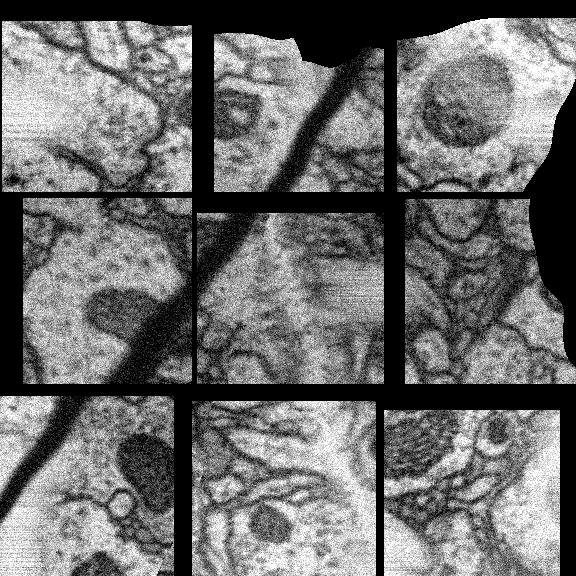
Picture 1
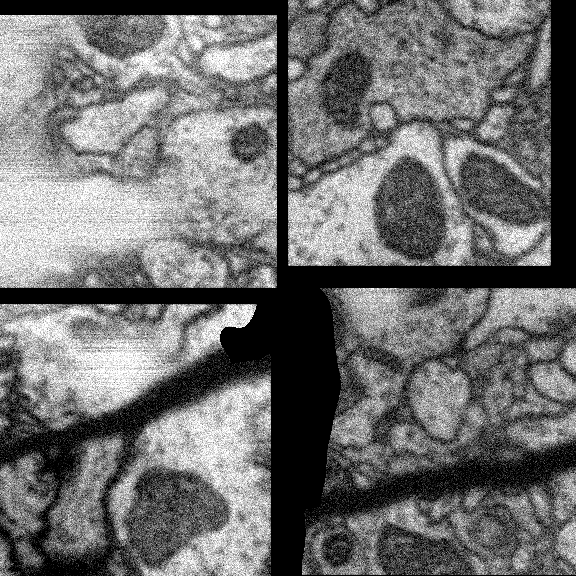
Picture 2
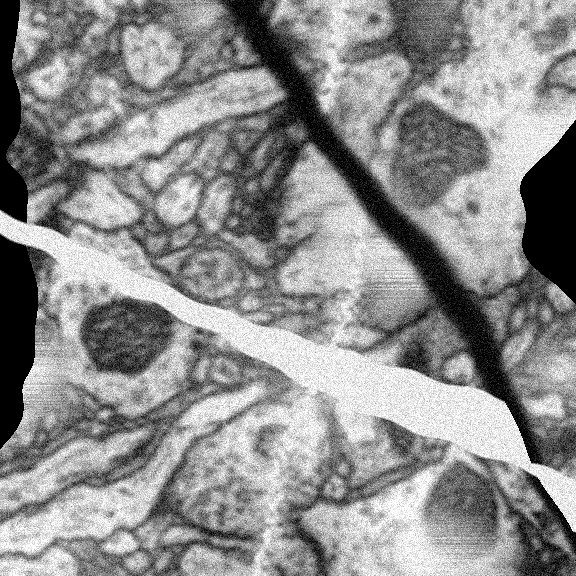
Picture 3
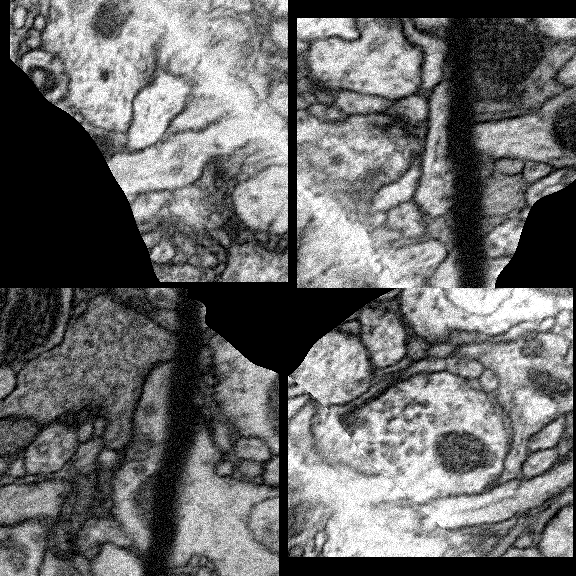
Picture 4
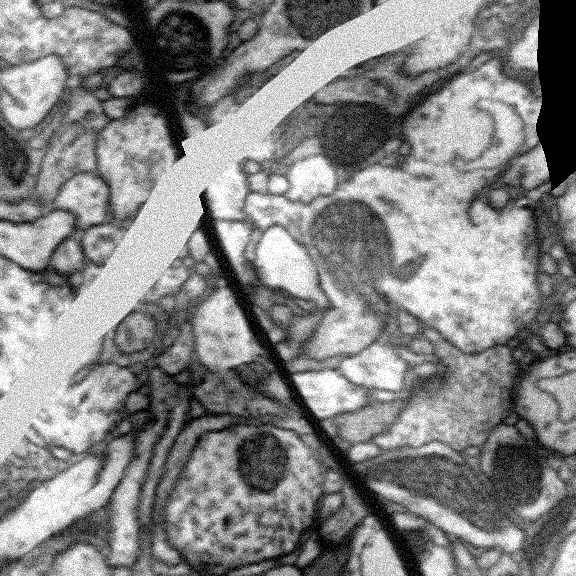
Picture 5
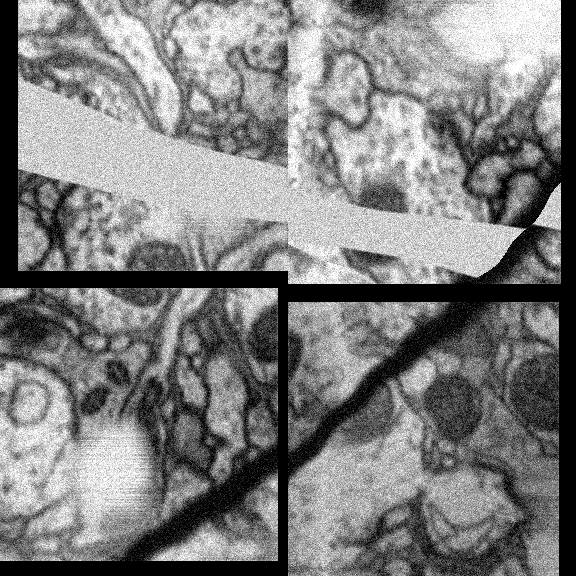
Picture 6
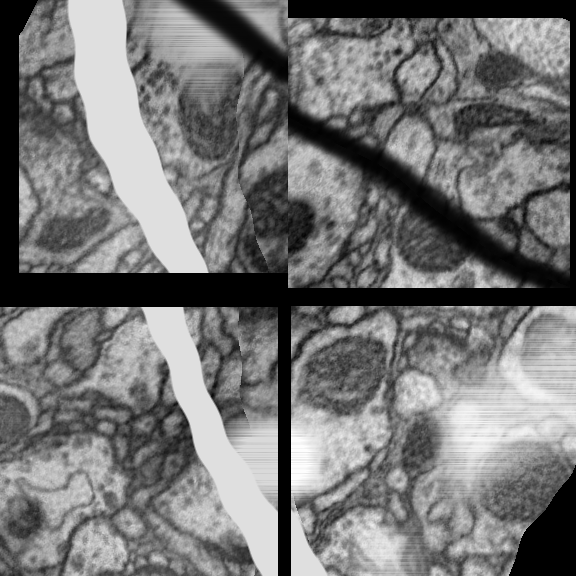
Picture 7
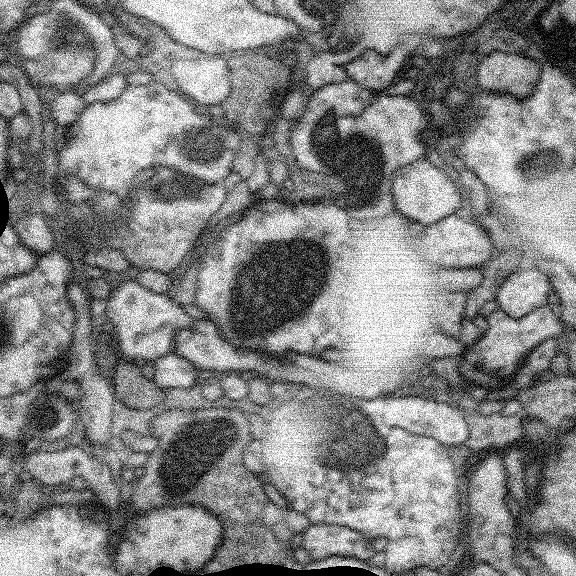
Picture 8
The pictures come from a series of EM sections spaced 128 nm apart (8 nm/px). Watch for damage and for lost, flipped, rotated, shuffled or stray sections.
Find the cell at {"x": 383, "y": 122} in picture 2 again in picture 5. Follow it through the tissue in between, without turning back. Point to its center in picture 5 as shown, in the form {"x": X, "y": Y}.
{"x": 361, "y": 452}

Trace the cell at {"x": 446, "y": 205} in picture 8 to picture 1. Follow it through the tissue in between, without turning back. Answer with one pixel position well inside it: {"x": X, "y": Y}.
{"x": 431, "y": 349}

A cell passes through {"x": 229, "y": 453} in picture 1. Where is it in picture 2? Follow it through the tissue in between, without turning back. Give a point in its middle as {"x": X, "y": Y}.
{"x": 306, "y": 36}

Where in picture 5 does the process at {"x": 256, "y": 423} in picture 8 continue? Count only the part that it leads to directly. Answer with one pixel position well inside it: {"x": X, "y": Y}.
{"x": 333, "y": 483}

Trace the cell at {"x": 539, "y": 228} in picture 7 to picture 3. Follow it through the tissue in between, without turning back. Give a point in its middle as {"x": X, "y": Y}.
{"x": 150, "y": 54}

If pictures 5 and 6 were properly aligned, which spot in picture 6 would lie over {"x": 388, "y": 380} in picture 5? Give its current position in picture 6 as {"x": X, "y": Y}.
{"x": 244, "y": 432}

